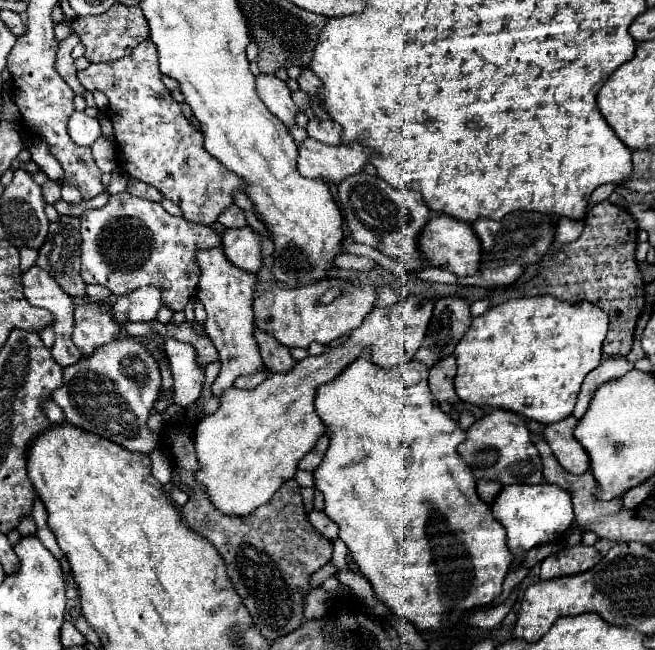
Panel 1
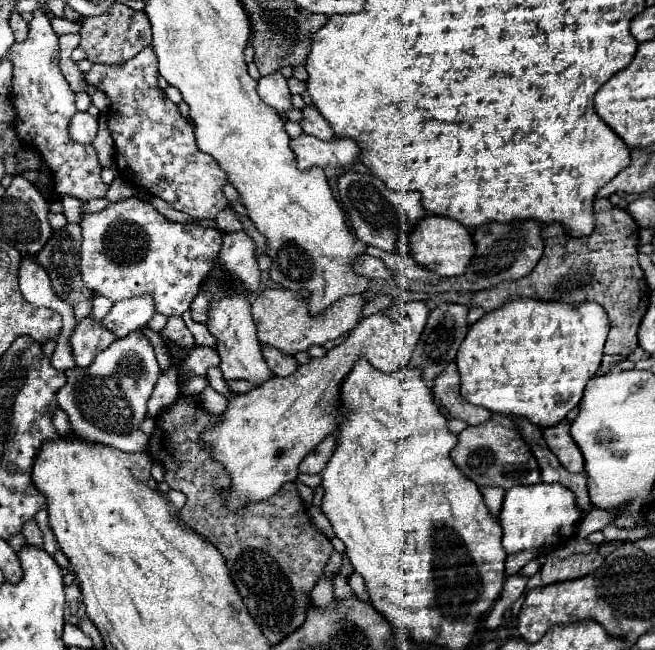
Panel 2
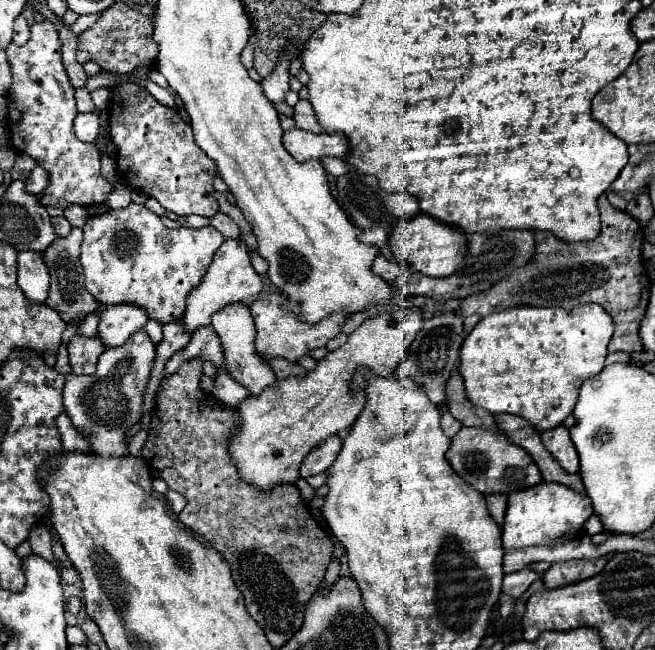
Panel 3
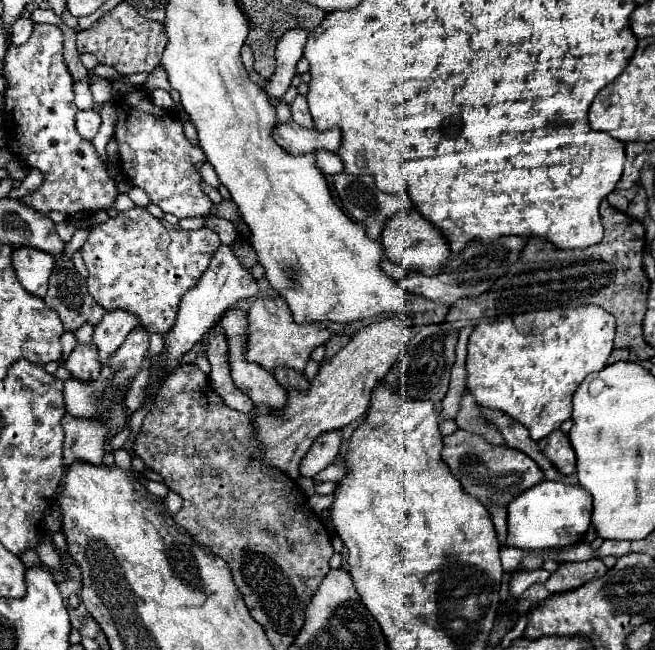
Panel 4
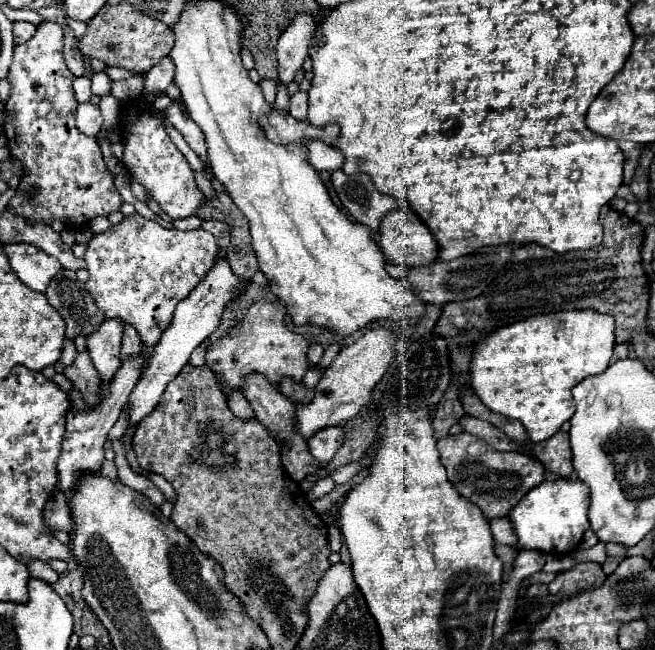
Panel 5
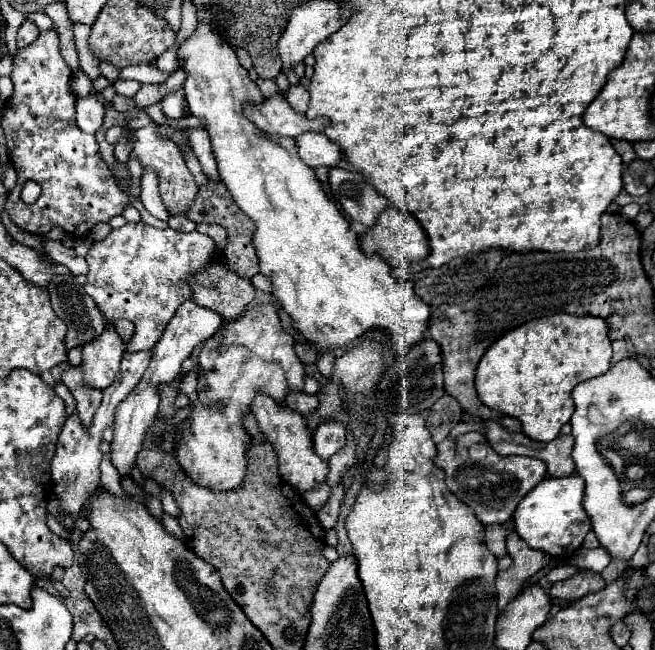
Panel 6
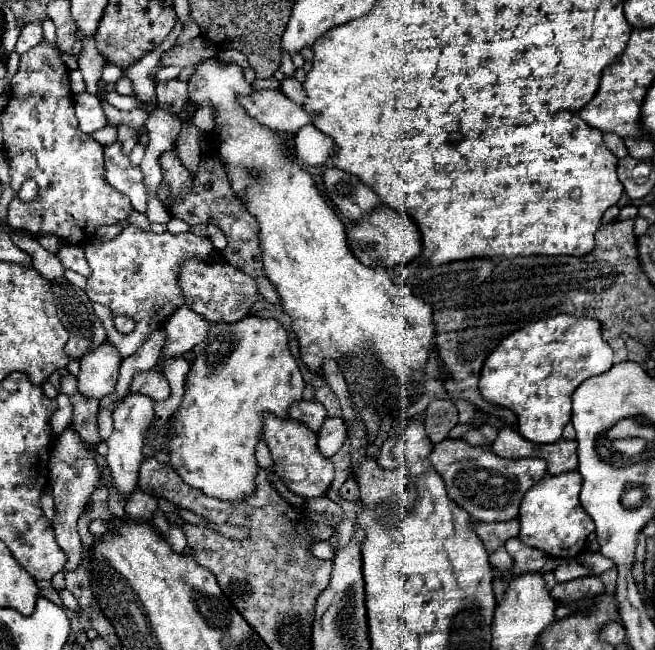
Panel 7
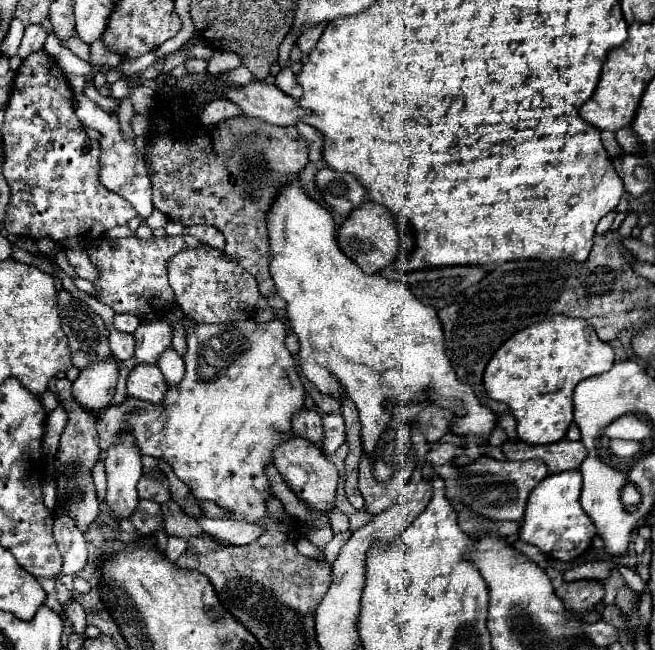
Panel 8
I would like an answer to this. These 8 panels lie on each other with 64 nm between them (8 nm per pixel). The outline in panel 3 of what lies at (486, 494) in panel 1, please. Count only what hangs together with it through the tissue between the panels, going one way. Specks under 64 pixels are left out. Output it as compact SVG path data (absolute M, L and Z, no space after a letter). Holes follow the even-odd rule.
M486 496L486 504L488 504L492 518L502 526L504 510L506 510L506 496Z

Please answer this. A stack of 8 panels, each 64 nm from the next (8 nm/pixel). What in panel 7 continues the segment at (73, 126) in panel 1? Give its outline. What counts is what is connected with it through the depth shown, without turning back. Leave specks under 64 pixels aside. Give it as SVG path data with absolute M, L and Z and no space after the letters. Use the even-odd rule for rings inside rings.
M88 92L78 94L74 96L74 108L76 108L76 118L80 122L82 132L92 134L106 126L106 116L104 116L98 96L88 94Z

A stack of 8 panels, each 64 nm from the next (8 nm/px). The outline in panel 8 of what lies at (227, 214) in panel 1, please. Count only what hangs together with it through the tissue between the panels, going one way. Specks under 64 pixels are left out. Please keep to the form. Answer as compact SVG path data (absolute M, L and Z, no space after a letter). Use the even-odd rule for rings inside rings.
M188 226L184 230L184 234L190 234L190 236L198 238L200 242L210 244L212 248L218 248L218 250L224 250L224 244L226 244L222 232L218 228L214 228L214 226Z

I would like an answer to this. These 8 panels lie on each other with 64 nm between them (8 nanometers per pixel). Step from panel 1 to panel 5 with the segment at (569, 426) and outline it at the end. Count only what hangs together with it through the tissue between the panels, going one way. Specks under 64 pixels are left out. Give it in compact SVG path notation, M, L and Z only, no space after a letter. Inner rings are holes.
M556 432L552 438L538 442L532 446L534 458L538 458L550 472L558 476L572 476L572 450L570 450L570 440L568 434Z

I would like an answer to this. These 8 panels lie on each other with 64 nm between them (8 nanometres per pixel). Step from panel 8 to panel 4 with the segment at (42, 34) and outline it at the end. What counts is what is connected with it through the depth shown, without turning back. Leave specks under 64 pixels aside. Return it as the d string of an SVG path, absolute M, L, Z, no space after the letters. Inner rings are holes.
M18 18L12 26L12 44L24 44L32 34L32 26L34 22L30 18Z

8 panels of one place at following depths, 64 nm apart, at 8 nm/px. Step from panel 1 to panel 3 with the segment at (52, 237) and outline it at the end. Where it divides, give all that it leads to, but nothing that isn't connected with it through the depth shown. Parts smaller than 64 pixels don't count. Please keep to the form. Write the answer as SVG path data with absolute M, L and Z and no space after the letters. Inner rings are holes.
M72 228L68 236L58 236L54 240L54 244L50 244L50 248L46 248L42 252L44 262L48 266L50 272L50 296L46 300L46 304L50 308L54 308L56 312L60 312L64 322L76 322L78 318L84 318L90 312L96 312L96 300L94 296L90 296L90 292L84 290L84 274L82 274L82 266L78 262L78 254L80 254L80 244L82 244L82 230L80 228Z

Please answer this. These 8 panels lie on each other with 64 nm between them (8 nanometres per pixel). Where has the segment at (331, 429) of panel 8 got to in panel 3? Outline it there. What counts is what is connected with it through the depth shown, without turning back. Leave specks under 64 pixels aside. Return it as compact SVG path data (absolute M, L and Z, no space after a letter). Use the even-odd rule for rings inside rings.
M338 434L328 436L322 444L318 444L300 464L300 476L308 478L320 472L326 472L328 466L336 460L338 452L342 448L342 438Z

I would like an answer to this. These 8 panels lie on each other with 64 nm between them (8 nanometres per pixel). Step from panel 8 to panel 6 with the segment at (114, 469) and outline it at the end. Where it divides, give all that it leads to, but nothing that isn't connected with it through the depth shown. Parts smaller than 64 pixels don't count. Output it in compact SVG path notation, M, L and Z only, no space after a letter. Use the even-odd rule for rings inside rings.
M186 300L184 304L180 304L178 312L170 320L170 324L166 326L166 332L162 334L160 342L154 346L150 366L146 368L142 380L138 382L134 392L130 392L128 398L116 410L114 442L112 442L112 464L118 468L120 476L130 474L130 470L132 470L132 466L136 462L136 454L142 448L146 428L156 418L158 404L160 404L160 386L166 384L166 382L176 380L176 376L180 374L182 362L192 354L192 350L198 344L202 344L210 336L214 336L216 330L218 330L218 314L216 312L210 312L208 308L202 308L202 306L194 304L194 300Z

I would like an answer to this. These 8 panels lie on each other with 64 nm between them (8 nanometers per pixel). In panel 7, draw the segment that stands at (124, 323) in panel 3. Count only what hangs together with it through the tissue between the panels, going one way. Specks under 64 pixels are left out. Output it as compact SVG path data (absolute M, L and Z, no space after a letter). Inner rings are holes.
M110 340L102 344L102 348L94 348L94 352L86 352L80 360L78 374L78 390L88 398L104 398L114 390L118 380L118 368L122 358L114 352Z

